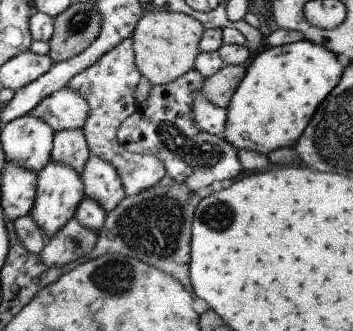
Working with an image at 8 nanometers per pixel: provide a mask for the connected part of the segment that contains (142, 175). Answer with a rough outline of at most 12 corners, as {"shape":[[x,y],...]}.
{"shape":[[131,38],[67,84],[91,110],[91,154],[113,164],[127,196],[166,175],[156,154],[131,153],[118,128],[136,110]]}

